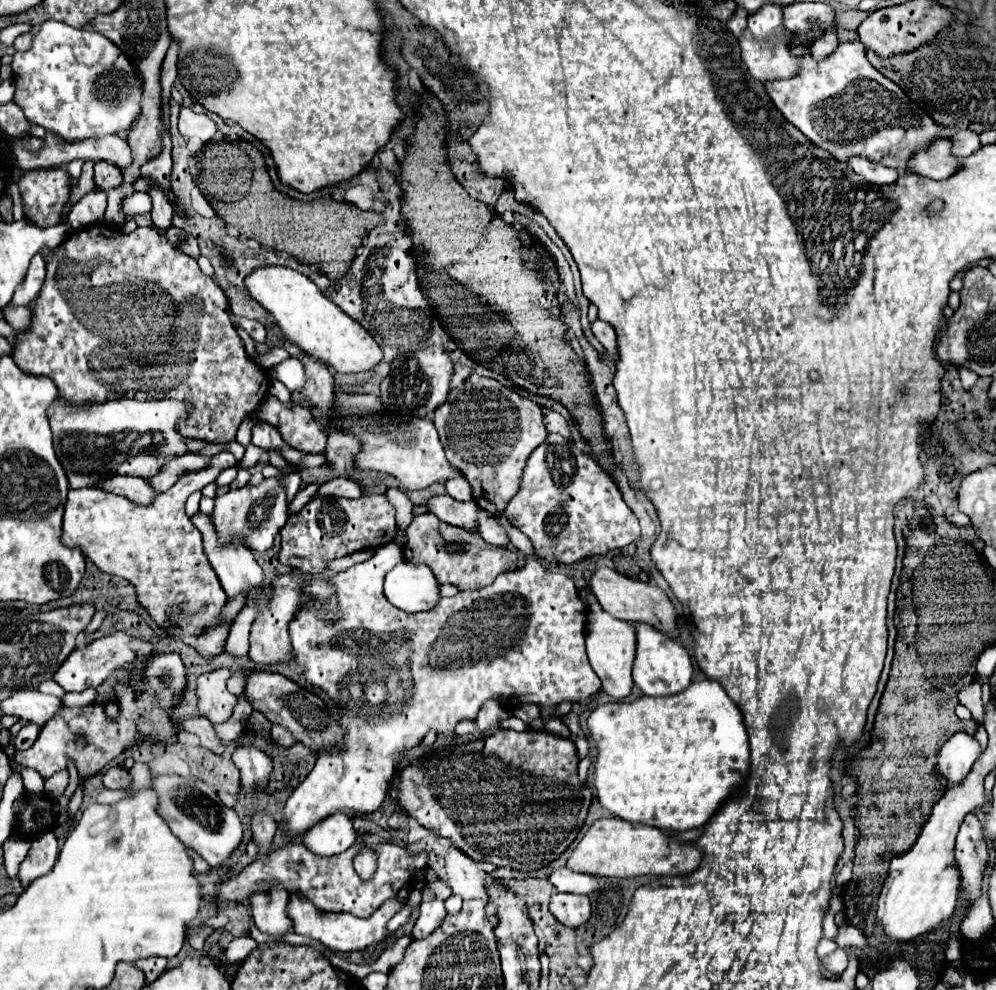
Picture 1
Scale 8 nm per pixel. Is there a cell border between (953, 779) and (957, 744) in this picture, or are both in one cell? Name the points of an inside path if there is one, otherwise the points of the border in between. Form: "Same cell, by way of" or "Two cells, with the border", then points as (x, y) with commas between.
Same cell, by way of (955, 762)

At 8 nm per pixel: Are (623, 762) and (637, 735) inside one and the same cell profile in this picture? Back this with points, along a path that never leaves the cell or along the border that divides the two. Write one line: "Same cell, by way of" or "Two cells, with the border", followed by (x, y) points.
Same cell, by way of (636, 749)

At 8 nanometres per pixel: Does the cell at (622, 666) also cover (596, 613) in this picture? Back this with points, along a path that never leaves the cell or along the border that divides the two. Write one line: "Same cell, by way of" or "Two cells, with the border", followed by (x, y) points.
Same cell, by way of (605, 640)

